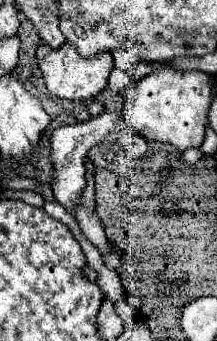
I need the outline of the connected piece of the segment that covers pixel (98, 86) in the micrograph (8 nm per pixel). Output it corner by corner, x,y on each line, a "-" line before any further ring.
66,42
58,50
52,50
50,46
42,44
38,48
38,64
40,64
48,92
56,98
68,98
68,100
94,100
106,88
108,76
114,68
110,52
102,52
102,56
98,56
98,58
86,60
86,58
78,56
76,48
70,42

